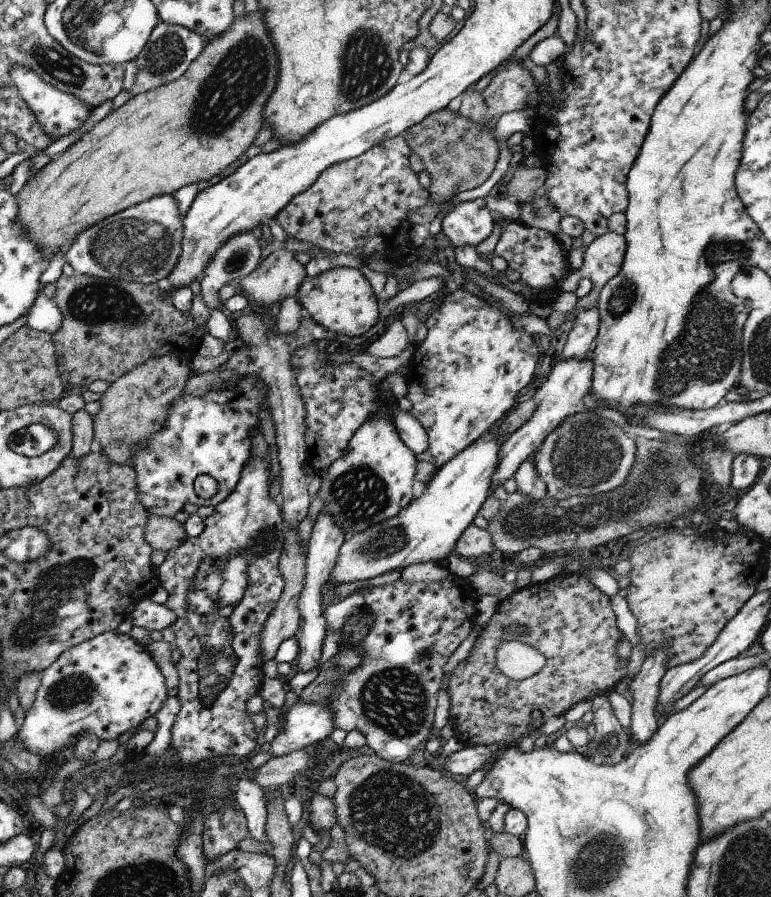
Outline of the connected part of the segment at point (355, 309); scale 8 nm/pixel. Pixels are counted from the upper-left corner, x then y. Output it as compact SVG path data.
M335 267L311 278L305 277L295 298L303 313L332 335L361 336L377 322L379 316L378 298L373 295L363 274L352 267Z

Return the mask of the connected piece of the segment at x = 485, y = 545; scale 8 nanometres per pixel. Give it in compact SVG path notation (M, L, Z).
M471 523L457 540L453 554L471 562L480 562L481 555L490 555L495 551L489 532L481 530Z

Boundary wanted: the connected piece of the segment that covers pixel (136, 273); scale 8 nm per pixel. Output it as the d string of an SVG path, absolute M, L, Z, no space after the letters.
M172 194L157 195L149 200L130 206L121 212L107 216L87 230L83 230L75 242L71 242L63 258L71 266L74 274L79 273L100 279L115 279L143 284L161 284L176 265L181 254L183 216L178 212Z

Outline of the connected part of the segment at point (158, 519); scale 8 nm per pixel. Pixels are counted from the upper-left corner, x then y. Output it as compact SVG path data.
M148 514L143 540L151 548L169 552L172 548L181 546L181 542L187 537L183 523L175 520L175 518L163 518L161 515Z

